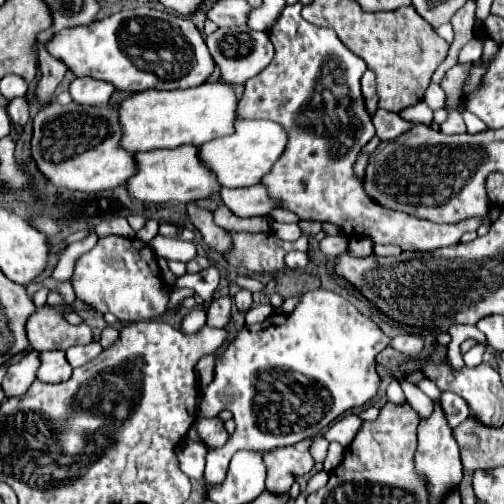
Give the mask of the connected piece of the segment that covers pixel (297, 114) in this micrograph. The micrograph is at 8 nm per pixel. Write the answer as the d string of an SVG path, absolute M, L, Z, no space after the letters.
M301 3L287 5L287 7L281 11L279 19L277 19L277 21L273 23L273 27L269 29L269 37L271 37L271 43L273 43L273 47L275 47L275 57L273 57L273 61L267 65L265 71L257 73L257 77L251 77L251 79L245 83L245 93L243 93L243 97L241 97L241 101L239 101L239 109L237 109L239 119L271 119L271 121L277 121L279 125L285 125L285 129L287 129L287 133L289 133L289 145L287 145L281 161L277 161L277 165L273 165L273 173L269 173L269 177L265 177L265 181L263 181L263 185L269 189L269 193L273 193L273 197L281 197L281 207L297 213L299 219L303 219L303 221L321 221L321 223L329 221L329 223L337 225L343 233L347 233L347 235L351 235L351 237L353 237L353 235L363 235L363 237L369 237L373 243L391 243L391 245L401 247L403 251L433 251L433 249L441 249L441 247L447 247L447 245L455 245L455 243L459 243L459 239L461 239L463 233L467 233L467 231L477 231L481 225L491 225L491 211L485 213L483 217L469 217L467 221L459 221L459 223L451 223L451 225L449 225L449 223L433 223L433 221L427 221L427 219L417 219L417 217L413 217L413 215L407 215L407 213L401 213L401 211L393 211L393 209L381 207L379 203L375 203L375 201L365 193L363 181L353 173L353 165L355 165L355 161L357 161L363 145L367 145L369 139L375 135L375 127L373 127L371 115L369 115L369 111L367 111L367 107L365 107L365 99L363 99L361 83L359 83L359 81L361 81L361 75L363 75L365 69L367 69L367 65L365 65L365 61L363 61L361 57L357 57L355 53L351 53L351 51L339 41L339 37L337 37L337 33L335 33L333 29L323 29L323 27L317 27L317 25L307 23L307 21L301 17L301 7L303 7Z

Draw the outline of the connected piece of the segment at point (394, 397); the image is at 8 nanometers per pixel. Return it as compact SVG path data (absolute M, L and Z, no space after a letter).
M393 379L393 381L389 383L389 387L387 387L387 399L393 401L393 403L403 403L403 401L405 401L405 395L403 395L401 385L399 385L397 379Z

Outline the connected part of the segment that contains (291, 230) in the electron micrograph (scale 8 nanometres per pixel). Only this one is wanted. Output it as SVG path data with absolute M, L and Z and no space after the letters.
M273 223L273 231L275 231L277 237L283 239L283 241L297 241L297 239L301 237L301 229L299 229L299 225L295 225L295 223L289 223L289 225Z

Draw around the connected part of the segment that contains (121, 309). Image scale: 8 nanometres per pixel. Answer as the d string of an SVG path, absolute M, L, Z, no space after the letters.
M101 237L89 253L83 253L77 259L71 283L77 299L93 305L95 311L111 311L123 323L157 319L167 311L169 305L169 291L165 281L161 279L157 255L149 247L149 243L143 243L137 237Z

